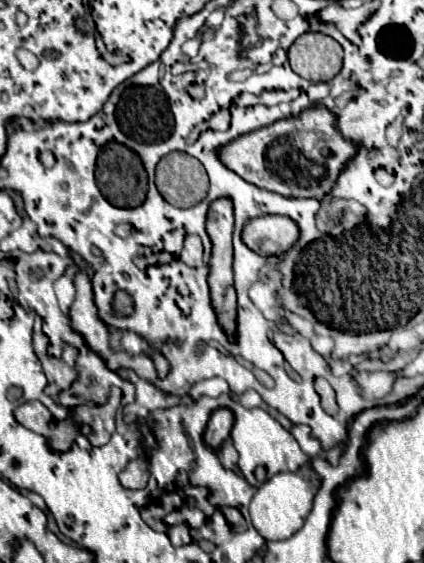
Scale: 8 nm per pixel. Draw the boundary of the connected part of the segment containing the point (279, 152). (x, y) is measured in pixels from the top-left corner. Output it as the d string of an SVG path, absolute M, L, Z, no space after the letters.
M315 104L297 116L239 136L223 146L221 158L227 168L259 188L285 198L323 198L331 192L349 160L359 154L359 148L357 142L341 136L337 116L329 108Z

